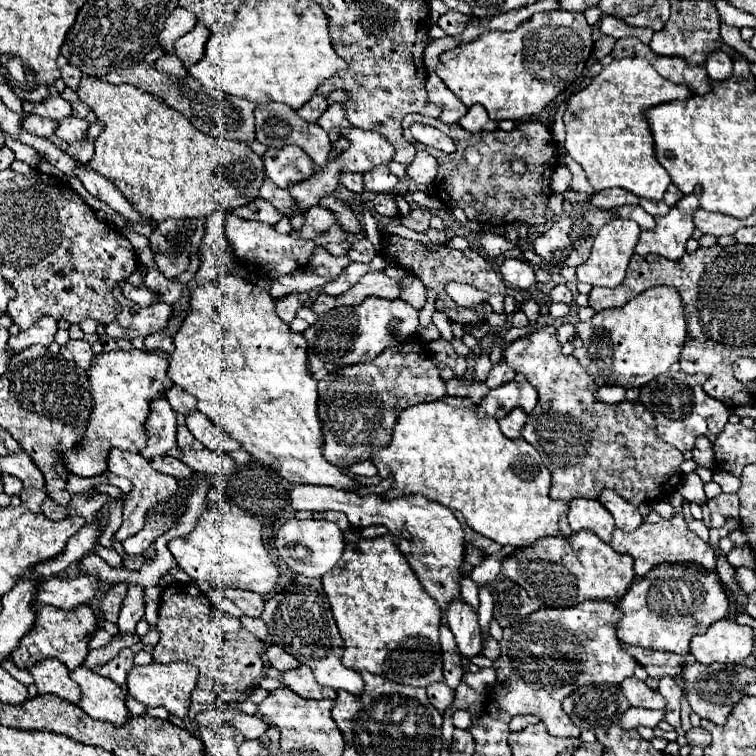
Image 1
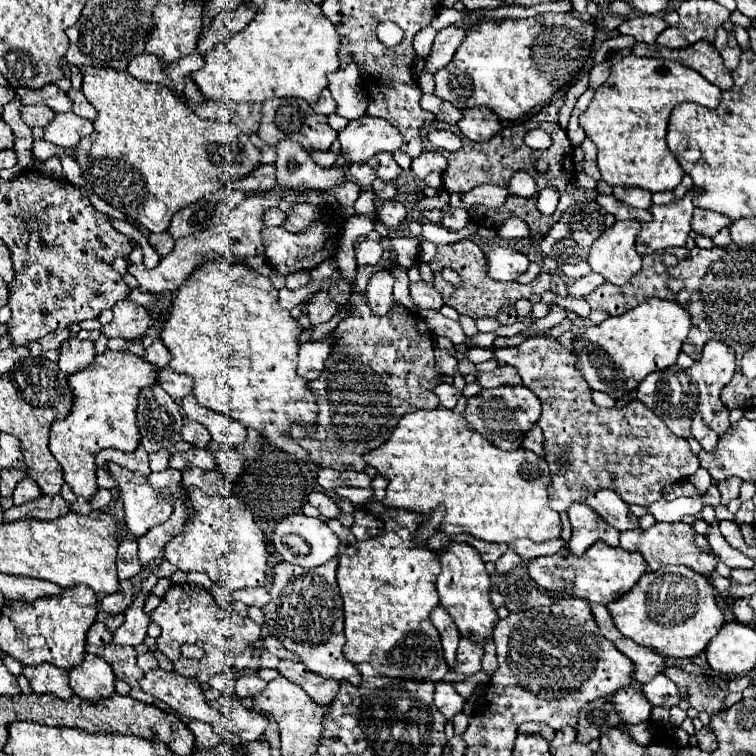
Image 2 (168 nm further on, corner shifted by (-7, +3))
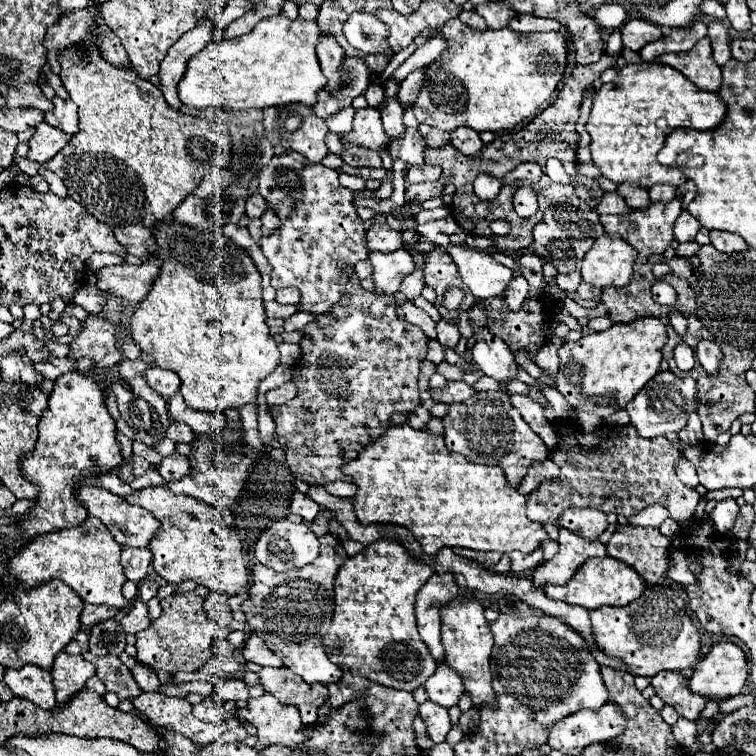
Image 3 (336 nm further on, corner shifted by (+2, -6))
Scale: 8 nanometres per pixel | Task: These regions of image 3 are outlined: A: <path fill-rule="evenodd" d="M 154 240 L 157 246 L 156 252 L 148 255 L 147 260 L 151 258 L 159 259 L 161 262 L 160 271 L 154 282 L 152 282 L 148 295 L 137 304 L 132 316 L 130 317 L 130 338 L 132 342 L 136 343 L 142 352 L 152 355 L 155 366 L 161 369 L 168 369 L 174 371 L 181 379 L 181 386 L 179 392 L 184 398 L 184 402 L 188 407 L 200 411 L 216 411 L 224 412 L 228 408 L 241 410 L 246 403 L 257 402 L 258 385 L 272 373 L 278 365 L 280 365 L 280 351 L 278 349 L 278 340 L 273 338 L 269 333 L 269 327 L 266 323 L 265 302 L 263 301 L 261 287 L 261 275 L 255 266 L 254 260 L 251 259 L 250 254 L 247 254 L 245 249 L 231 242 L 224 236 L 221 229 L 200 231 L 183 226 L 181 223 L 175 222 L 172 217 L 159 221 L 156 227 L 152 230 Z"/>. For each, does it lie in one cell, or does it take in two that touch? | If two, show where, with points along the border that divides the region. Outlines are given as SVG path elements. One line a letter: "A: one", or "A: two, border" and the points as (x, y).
A: one

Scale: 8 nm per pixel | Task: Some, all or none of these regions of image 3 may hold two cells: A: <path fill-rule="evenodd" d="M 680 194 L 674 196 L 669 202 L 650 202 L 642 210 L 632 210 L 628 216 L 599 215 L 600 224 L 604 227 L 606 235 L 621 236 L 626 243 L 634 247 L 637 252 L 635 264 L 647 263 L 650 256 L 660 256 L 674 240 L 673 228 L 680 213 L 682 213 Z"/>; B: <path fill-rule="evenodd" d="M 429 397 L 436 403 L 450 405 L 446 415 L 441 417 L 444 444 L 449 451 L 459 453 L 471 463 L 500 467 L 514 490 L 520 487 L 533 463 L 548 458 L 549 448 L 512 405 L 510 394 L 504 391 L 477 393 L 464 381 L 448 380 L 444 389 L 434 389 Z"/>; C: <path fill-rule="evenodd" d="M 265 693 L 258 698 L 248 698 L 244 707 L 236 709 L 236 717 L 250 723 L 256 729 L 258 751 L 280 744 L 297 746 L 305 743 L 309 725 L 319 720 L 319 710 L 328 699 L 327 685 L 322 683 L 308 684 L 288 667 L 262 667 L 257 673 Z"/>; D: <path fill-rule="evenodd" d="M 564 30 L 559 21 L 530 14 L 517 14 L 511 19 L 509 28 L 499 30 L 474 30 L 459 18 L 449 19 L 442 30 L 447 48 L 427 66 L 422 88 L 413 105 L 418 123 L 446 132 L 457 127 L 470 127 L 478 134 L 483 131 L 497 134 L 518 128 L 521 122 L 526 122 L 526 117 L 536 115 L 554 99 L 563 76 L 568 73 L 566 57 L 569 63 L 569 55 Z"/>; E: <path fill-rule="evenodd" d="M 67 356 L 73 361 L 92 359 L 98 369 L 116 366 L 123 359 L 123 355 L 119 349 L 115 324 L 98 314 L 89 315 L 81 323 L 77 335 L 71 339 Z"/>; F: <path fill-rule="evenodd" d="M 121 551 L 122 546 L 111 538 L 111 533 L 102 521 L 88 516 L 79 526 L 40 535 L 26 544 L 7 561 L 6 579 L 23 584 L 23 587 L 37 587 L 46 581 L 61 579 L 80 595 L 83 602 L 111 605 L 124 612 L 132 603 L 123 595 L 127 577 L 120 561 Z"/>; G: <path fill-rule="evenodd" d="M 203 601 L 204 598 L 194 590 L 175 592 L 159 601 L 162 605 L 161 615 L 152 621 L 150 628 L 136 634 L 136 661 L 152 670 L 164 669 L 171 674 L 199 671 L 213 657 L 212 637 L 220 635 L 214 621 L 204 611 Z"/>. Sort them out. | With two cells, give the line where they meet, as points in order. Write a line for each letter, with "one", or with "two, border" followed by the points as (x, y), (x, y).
A: one
B: two, border (474, 391), (464, 400), (453, 402), (450, 405)
C: two, border (265, 692), (269, 692), (279, 702), (293, 706), (299, 712), (301, 723), (306, 728)
D: two, border (509, 28), (526, 33), (551, 30), (563, 32)
E: one
F: one
G: one

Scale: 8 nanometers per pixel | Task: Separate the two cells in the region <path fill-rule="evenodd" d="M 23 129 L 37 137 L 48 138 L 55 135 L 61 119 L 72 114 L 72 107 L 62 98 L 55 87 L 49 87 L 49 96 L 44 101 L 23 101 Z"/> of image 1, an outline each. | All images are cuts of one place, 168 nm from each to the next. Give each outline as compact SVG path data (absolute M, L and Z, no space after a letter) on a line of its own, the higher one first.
M49 87L49 96L44 101L30 102L23 101L22 108L25 114L34 114L39 117L47 117L59 121L72 114L72 107L68 101L62 98L55 87Z
M34 114L23 115L23 129L28 133L37 137L48 138L55 135L55 129L59 121L48 119L47 117L39 117Z

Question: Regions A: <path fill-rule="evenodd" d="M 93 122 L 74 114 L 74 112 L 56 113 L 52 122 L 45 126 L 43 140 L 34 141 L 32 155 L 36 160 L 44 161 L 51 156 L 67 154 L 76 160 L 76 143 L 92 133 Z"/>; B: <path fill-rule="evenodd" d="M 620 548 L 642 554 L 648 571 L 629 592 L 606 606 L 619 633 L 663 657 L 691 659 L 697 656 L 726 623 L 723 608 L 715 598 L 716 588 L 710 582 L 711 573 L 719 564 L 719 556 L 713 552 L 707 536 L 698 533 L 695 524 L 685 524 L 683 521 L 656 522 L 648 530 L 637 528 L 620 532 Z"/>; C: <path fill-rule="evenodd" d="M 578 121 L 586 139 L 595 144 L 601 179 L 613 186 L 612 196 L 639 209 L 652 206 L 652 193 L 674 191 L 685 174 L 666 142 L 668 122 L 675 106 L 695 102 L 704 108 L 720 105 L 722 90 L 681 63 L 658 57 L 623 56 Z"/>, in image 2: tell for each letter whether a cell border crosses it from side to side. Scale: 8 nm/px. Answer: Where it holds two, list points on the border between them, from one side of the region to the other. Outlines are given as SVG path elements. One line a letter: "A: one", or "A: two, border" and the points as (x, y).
A: two, border (43, 140), (63, 148), (68, 146), (75, 147)
B: two, border (648, 571), (666, 564), (681, 564), (709, 577)
C: two, border (613, 187), (616, 185), (636, 186), (647, 189), (651, 193)

